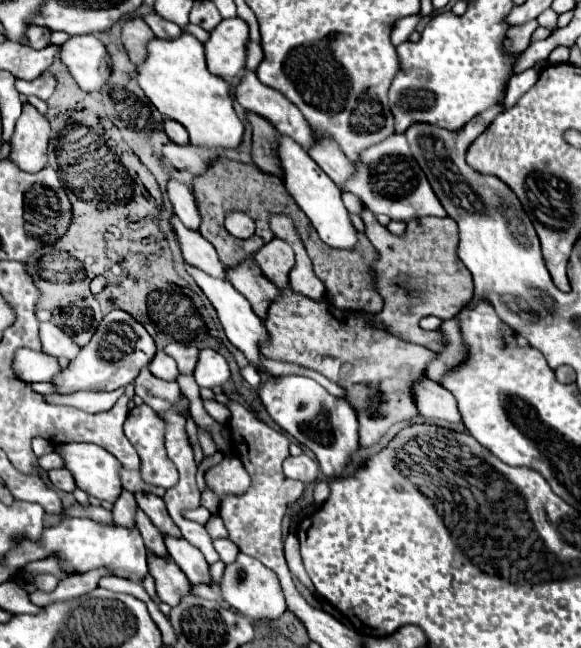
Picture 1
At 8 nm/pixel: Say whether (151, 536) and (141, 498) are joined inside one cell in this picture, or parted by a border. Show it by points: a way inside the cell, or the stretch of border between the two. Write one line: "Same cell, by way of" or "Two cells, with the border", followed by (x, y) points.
Two cells, with the border (138, 507), (146, 513), (152, 524), (162, 533)

